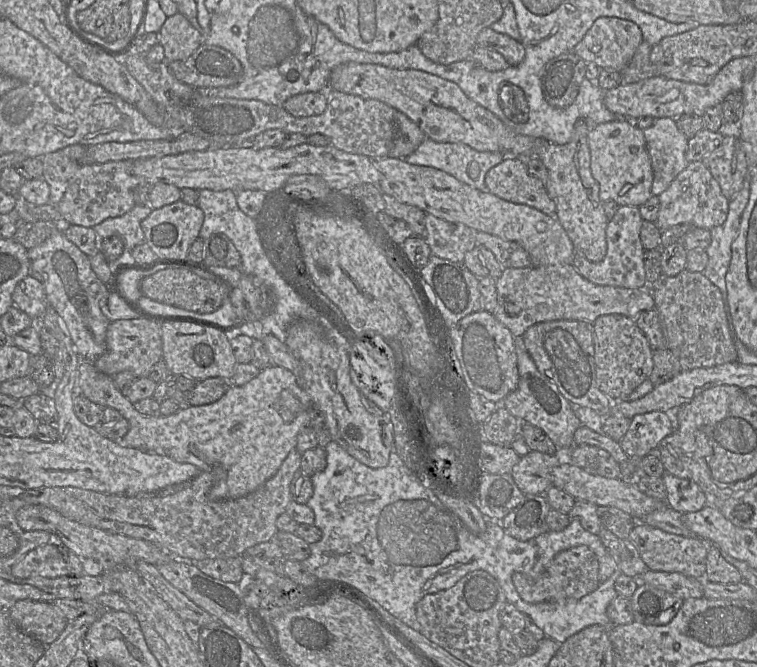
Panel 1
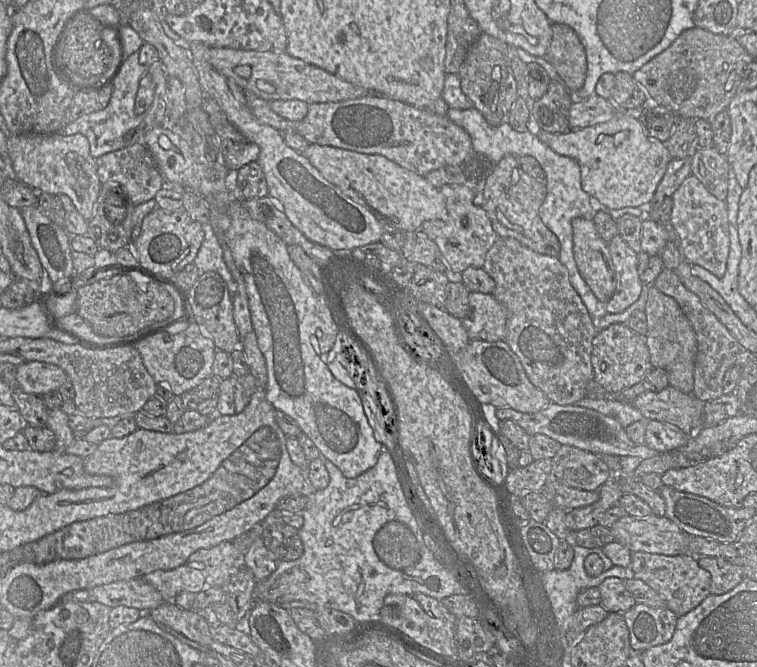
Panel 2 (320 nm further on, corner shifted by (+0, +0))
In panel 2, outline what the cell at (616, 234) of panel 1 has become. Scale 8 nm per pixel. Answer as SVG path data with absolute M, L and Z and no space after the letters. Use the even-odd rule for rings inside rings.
M619 234L608 245L615 269L616 286L612 297L605 303L605 309L607 313L616 314L638 300L644 283L638 274L638 253Z

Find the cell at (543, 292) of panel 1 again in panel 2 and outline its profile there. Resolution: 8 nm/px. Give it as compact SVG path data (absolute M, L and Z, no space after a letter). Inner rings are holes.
M470 292L471 313L462 319L470 340L499 341L506 335L507 311L493 294Z

